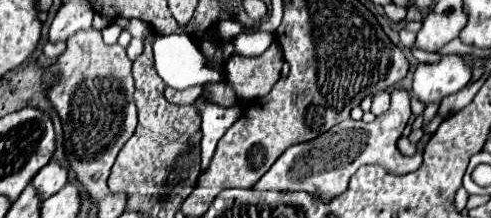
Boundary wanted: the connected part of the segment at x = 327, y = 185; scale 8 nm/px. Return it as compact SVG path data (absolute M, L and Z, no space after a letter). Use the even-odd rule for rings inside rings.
M392 89L392 103L390 103L390 93L378 91L372 97L370 111L374 115L380 115L372 123L348 119L312 141L288 147L278 157L278 161L270 167L270 171L254 185L254 189L258 189L258 191L264 191L264 189L300 191L302 189L302 191L320 195L322 199L330 199L334 195L340 195L348 187L348 179L362 165L368 165L368 163L382 165L388 173L394 173L394 175L406 175L406 173L416 171L422 165L422 155L416 153L412 157L404 157L396 147L396 141L402 135L402 131L410 119L410 93L406 89Z

